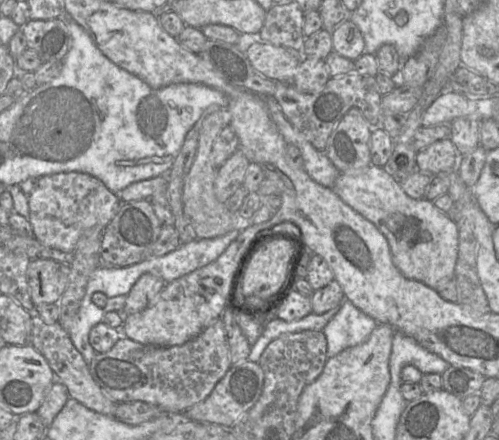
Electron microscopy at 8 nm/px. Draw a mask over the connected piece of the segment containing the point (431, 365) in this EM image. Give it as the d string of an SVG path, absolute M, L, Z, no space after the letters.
M394 331L392 350L389 359L390 381L401 386L401 370L406 365L415 366L423 375L439 374L446 371L450 364L438 355L428 351L413 338Z

